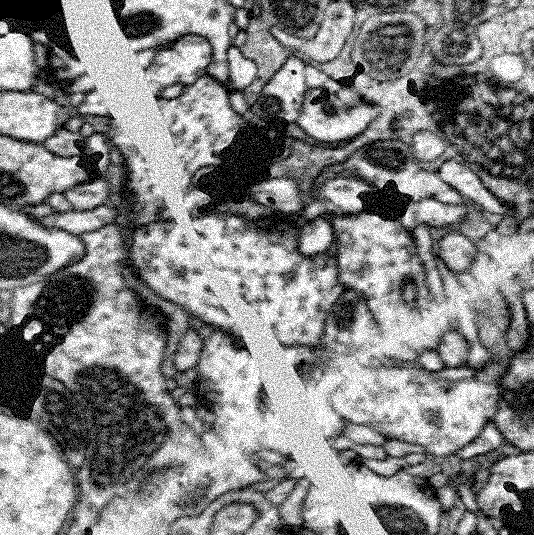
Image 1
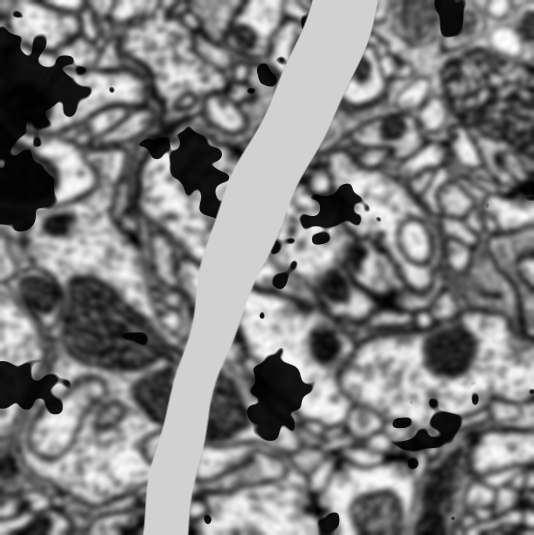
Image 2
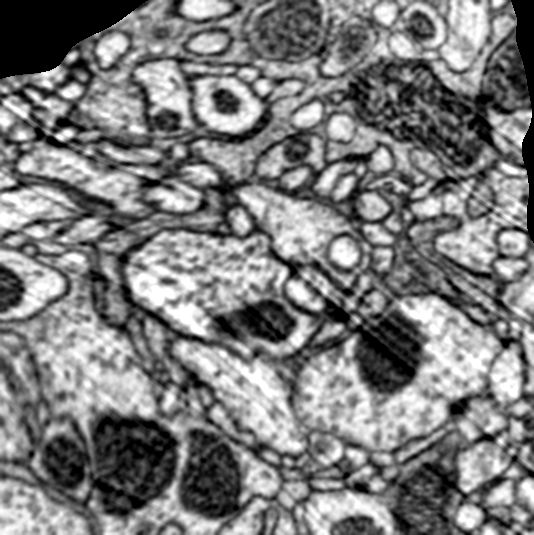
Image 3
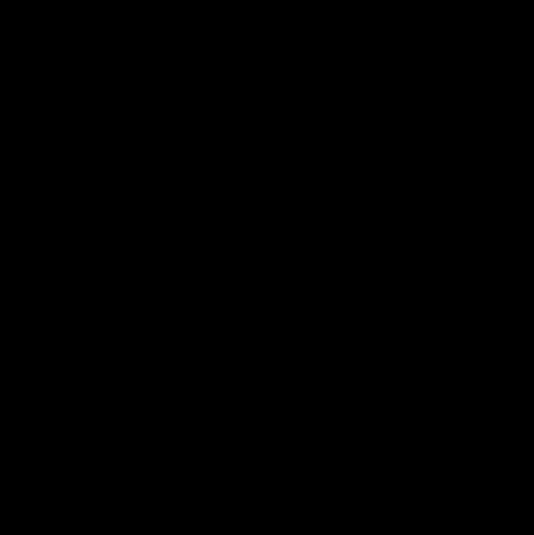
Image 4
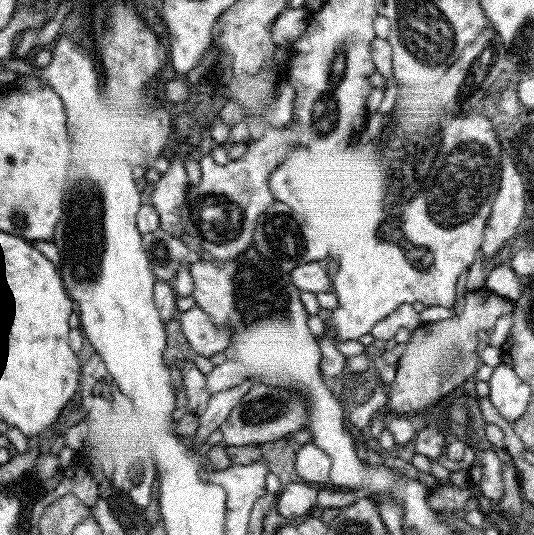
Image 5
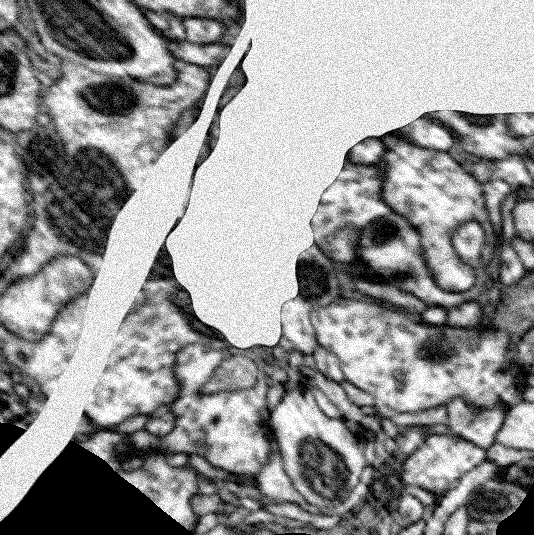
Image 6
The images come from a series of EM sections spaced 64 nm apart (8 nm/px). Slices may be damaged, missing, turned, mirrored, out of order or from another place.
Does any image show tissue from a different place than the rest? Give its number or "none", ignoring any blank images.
5

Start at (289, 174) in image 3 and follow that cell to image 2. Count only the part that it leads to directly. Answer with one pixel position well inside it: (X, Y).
(371, 159)

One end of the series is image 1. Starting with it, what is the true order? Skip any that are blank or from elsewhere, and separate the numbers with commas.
1, 6, 2, 3

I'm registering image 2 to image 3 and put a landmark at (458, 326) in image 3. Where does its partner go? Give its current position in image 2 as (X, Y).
(523, 349)

